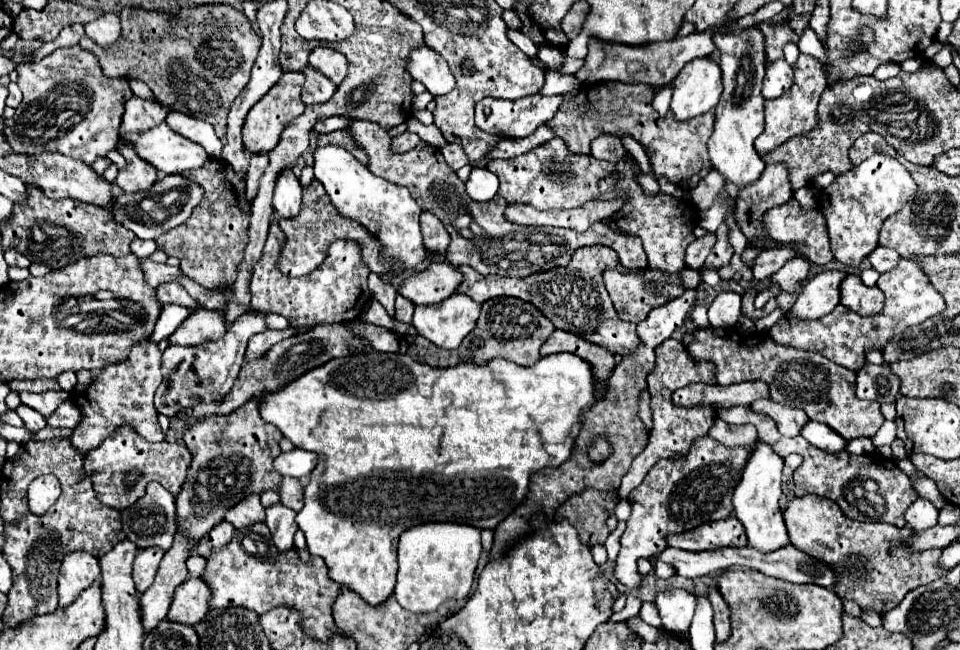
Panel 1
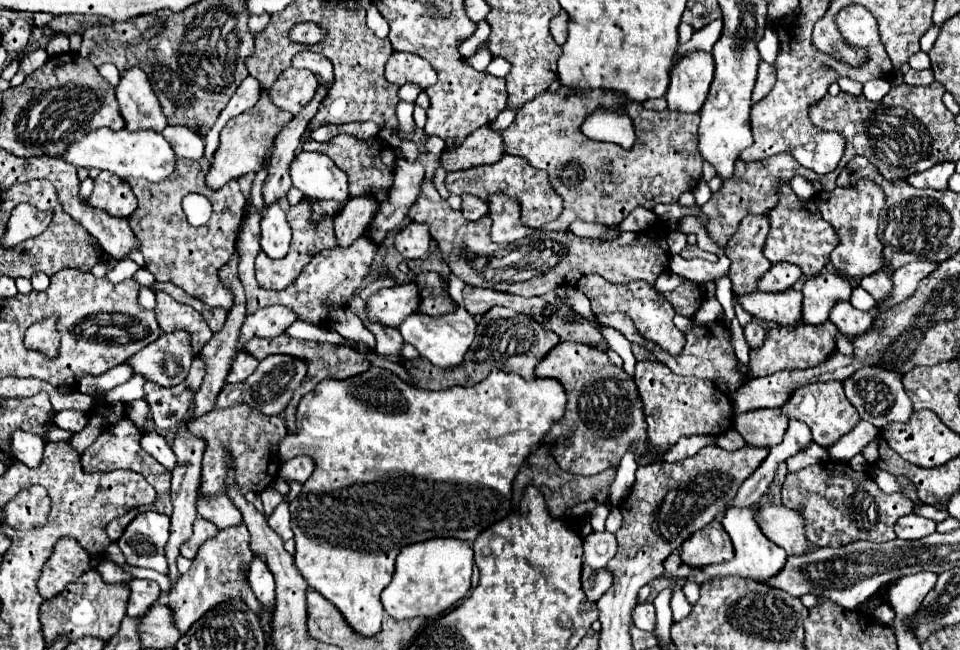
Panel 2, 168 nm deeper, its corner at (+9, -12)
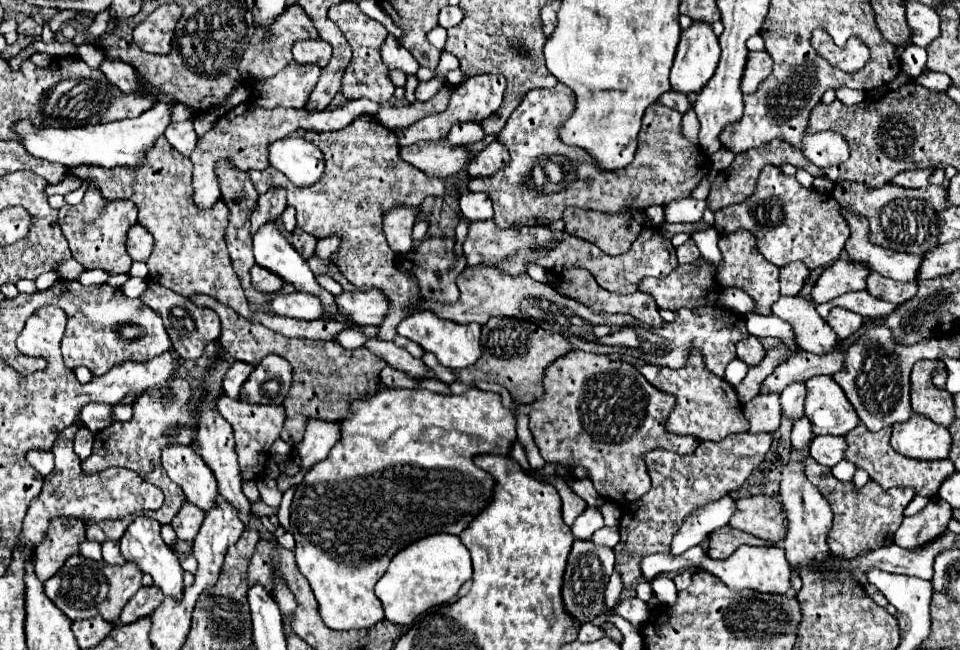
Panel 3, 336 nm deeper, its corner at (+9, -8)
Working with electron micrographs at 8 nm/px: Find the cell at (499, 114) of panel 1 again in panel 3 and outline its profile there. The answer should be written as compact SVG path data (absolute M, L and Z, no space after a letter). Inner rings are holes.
M420 142L400 148L400 156L426 176L444 178L464 168L464 164L470 160L470 150L466 146Z

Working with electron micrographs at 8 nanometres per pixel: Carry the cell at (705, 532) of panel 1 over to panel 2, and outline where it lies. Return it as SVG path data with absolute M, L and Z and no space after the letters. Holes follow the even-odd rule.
M714 520L682 544L682 562L688 566L708 566L734 558L734 548L724 526Z

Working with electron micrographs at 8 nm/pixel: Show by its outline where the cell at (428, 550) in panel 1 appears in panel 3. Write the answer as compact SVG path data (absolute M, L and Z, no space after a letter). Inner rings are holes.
M434 534L406 546L392 558L386 574L376 584L376 596L384 604L388 620L408 626L418 614L434 606L454 602L460 586L470 578L472 560L462 540L452 534Z

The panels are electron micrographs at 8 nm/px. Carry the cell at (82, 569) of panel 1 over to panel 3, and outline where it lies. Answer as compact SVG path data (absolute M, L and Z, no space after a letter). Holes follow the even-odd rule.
M56 518L48 530L46 540L36 548L34 572L46 582L52 578L64 562L80 552L80 542L86 540L86 526L76 518Z

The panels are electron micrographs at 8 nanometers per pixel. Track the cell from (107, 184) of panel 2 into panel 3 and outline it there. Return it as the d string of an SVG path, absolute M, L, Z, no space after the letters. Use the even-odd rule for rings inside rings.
M90 186L76 206L64 206L64 214L60 216L60 226L64 236L68 238L72 256L84 268L100 268L108 274L130 272L132 258L126 254L126 232L132 224L136 224L138 208L130 200L106 200L100 190Z

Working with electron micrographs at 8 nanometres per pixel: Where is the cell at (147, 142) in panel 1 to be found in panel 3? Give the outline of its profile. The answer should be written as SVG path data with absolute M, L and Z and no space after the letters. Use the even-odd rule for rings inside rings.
M156 102L150 110L132 120L118 120L94 126L80 128L34 128L30 122L16 122L14 130L22 136L24 148L36 158L44 158L48 162L58 162L68 168L76 166L130 166L136 168L144 162L150 148L154 148L156 140L164 134L164 128L170 124L170 110L166 102Z

